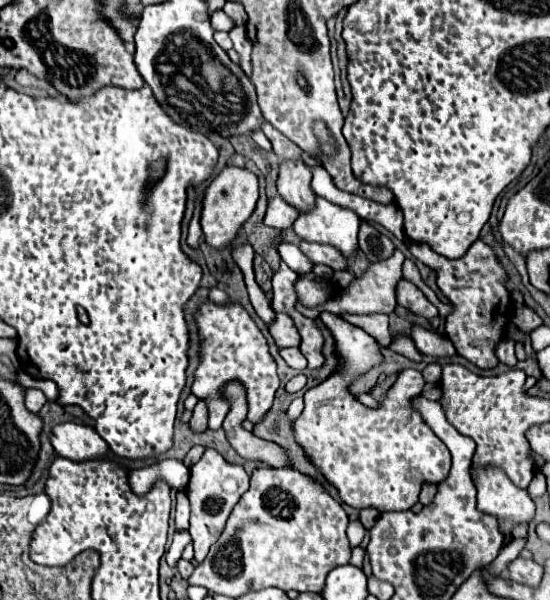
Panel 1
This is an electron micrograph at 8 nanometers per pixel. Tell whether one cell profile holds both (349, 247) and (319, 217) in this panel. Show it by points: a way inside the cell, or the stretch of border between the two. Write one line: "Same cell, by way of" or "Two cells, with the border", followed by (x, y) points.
Same cell, by way of (321, 226)

